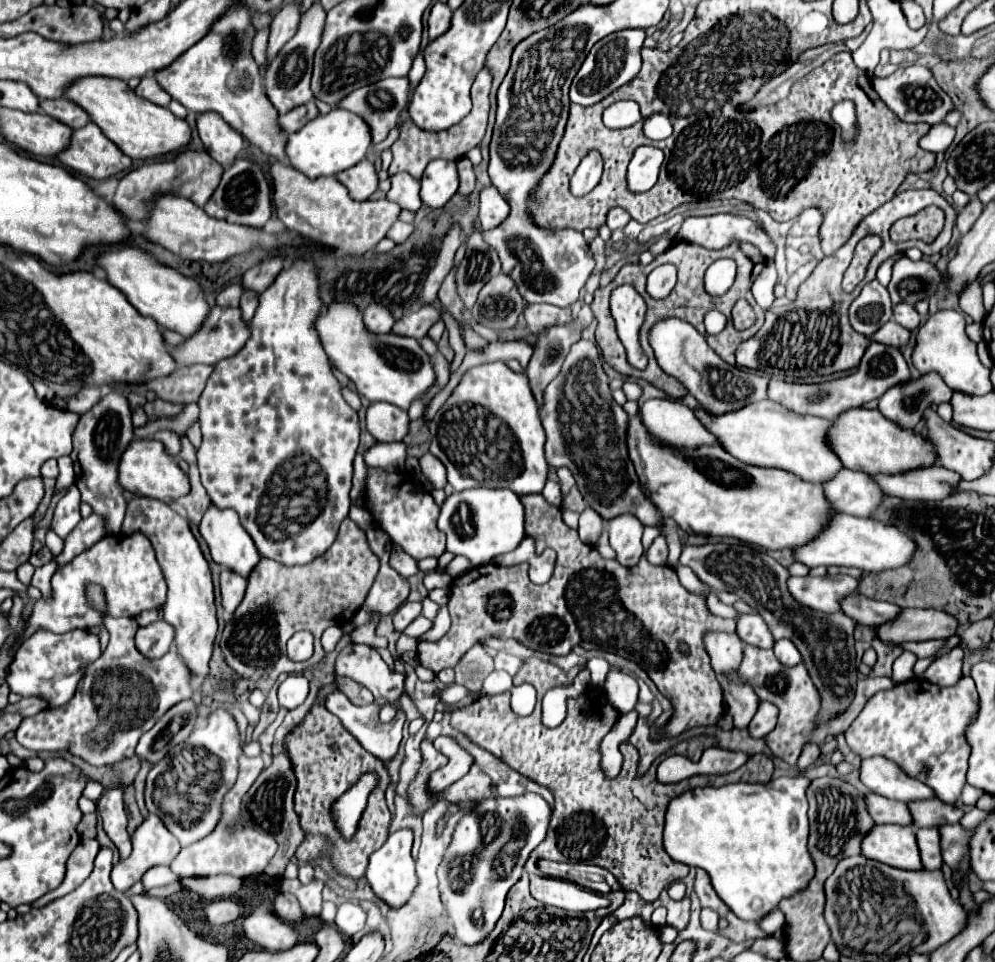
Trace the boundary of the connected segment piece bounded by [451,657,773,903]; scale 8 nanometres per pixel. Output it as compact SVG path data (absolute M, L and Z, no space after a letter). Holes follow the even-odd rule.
M527 659L519 673L513 677L513 683L531 683L537 689L535 711L527 717L517 715L511 709L511 695L501 693L495 697L477 699L465 707L459 707L451 715L451 725L467 733L475 743L503 759L509 767L523 773L525 777L547 785L555 791L555 807L549 823L547 837L537 845L533 853L551 853L551 861L567 863L591 863L609 869L621 883L625 891L639 893L645 901L655 901L659 893L671 883L687 877L689 867L683 863L671 861L665 853L661 841L663 815L671 799L677 795L697 789L697 787L721 787L729 783L767 783L773 775L773 761L755 753L745 765L727 775L693 775L687 781L673 785L661 785L655 779L655 769L659 759L649 767L645 775L637 775L639 751L631 743L621 745L623 765L621 773L615 779L607 779L601 769L599 747L603 737L615 725L619 713L609 705L605 695L599 689L591 689L577 699L567 699L567 717L559 727L545 727L541 721L541 701L551 687L561 687L563 683L573 681L581 667L563 673L559 667L541 661ZM617 841L617 843L613 843ZM611 843L609 851L605 851Z

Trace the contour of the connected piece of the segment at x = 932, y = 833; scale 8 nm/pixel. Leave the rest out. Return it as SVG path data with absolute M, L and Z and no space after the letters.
M929 827L929 829L917 829L917 843L921 851L921 861L925 869L937 871L943 867L943 857L941 857L941 835L939 829Z

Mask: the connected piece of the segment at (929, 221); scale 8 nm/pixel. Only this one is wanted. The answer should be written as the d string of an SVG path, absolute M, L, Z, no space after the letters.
M926 207L913 216L903 217L891 227L891 239L897 243L912 239L925 243L935 241L945 223L945 215L939 207Z

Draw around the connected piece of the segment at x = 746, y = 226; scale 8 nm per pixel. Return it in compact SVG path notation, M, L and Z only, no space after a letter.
M731 213L687 217L677 237L679 241L699 243L707 249L721 249L731 241L747 241L755 245L768 260L773 260L776 253L775 245L757 221Z

